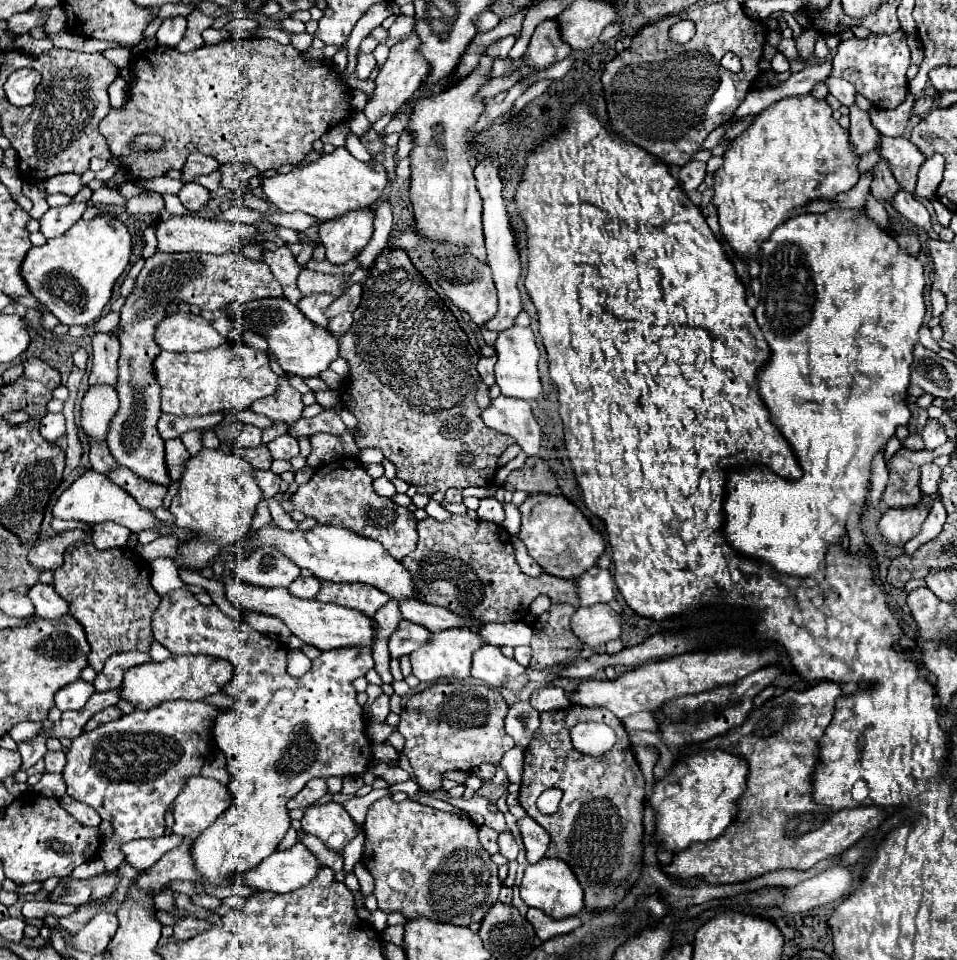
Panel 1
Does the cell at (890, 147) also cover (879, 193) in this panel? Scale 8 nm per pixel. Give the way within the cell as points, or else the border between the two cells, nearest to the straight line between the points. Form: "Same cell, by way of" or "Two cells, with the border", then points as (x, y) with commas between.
Two cells, with the border (879, 155), (885, 157), (885, 159), (888, 161), (888, 164), (890, 165), (892, 172), (894, 173), (894, 178), (898, 181), (900, 188)

